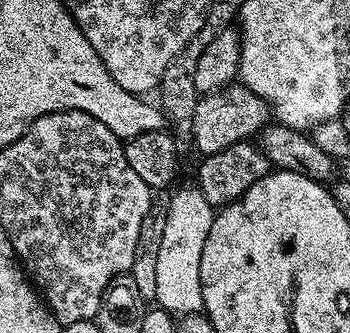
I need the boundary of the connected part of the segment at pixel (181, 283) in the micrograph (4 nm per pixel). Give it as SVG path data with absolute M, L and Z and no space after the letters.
M191 188L180 189L167 200L166 227L162 231L162 247L158 247L158 287L154 301L173 315L200 313L204 307L200 264L206 235L210 235L214 207L206 203L206 195L202 195L200 188Z

